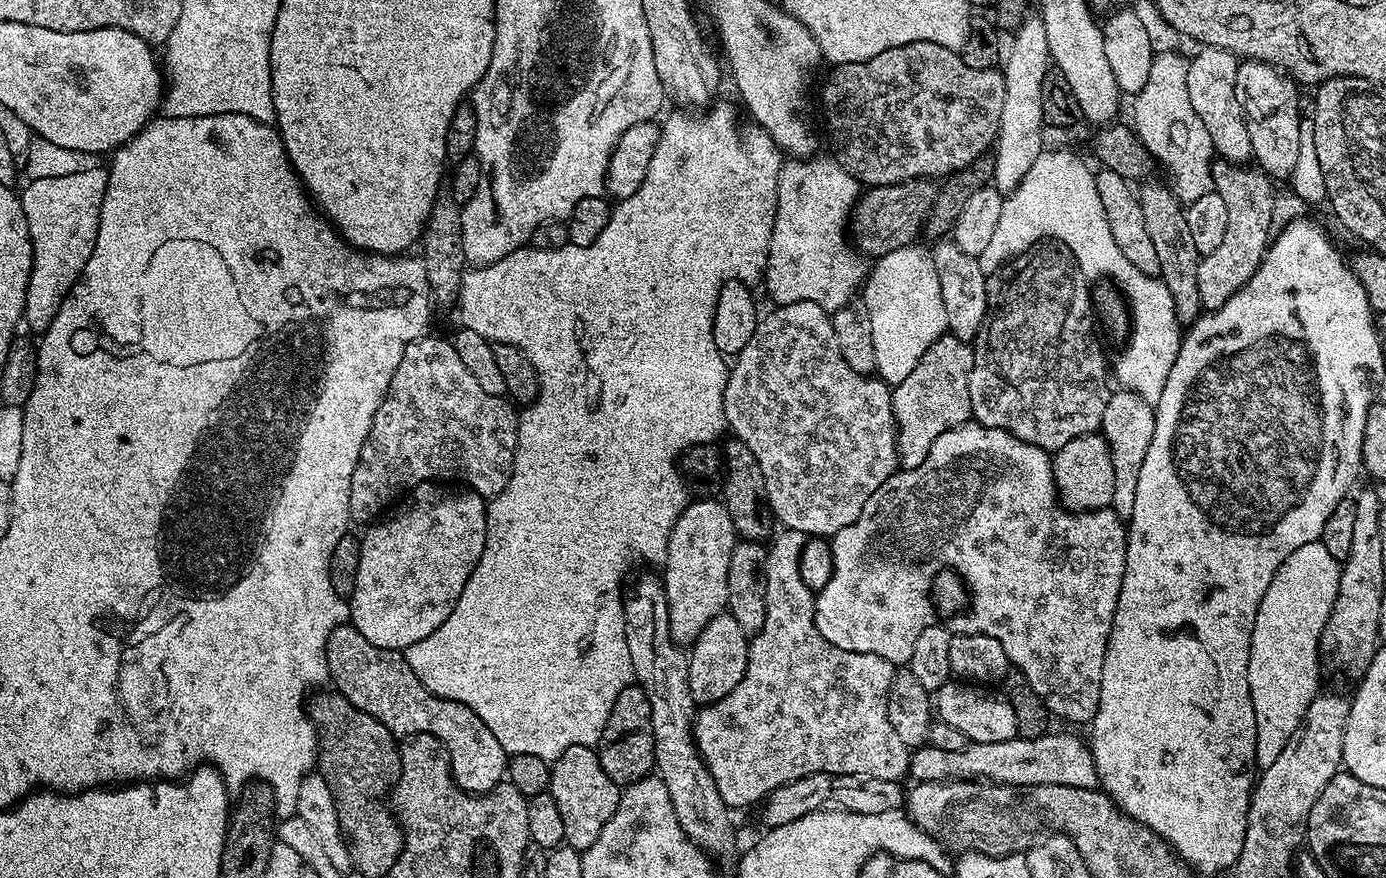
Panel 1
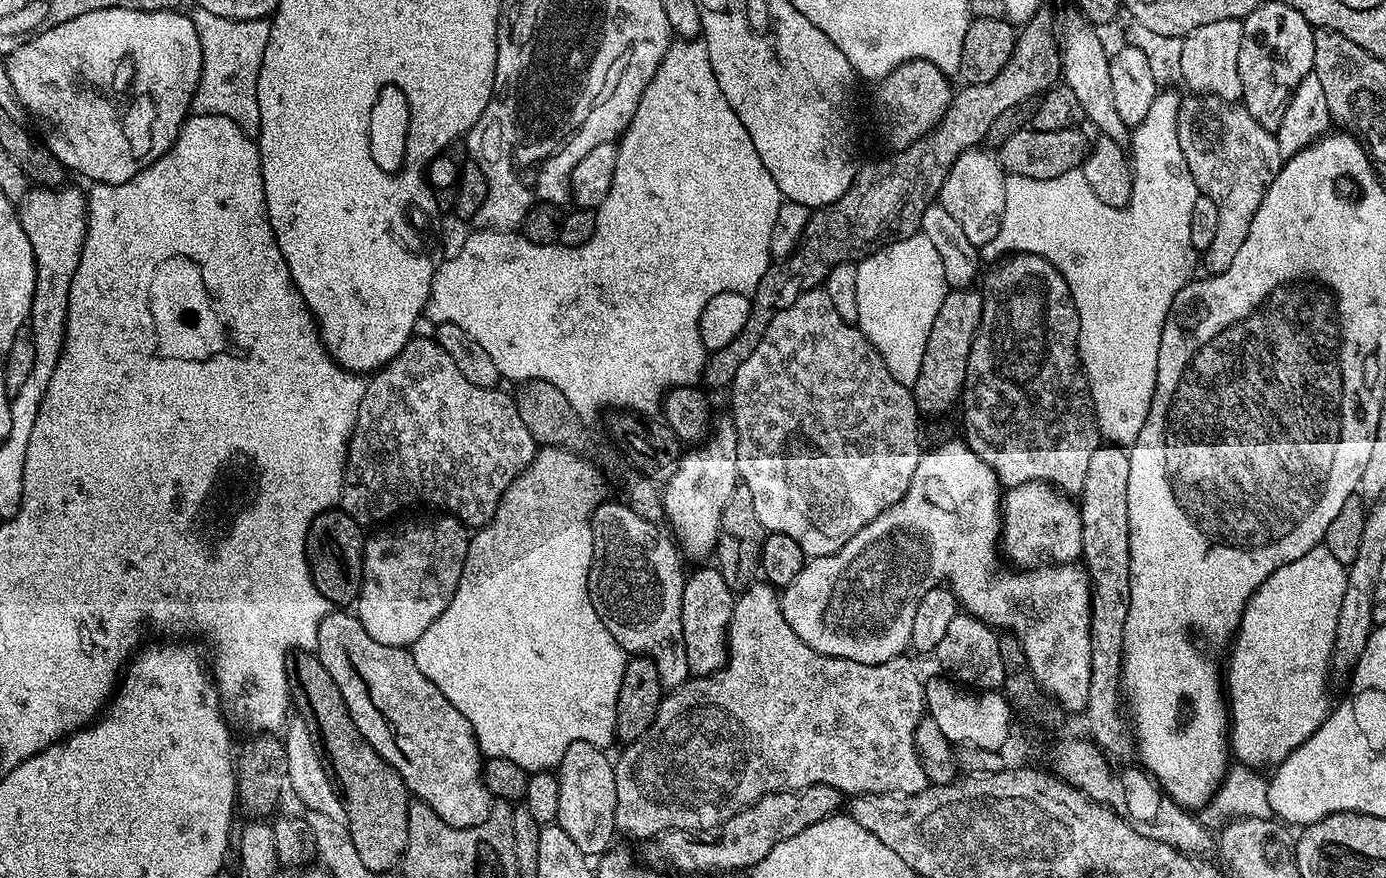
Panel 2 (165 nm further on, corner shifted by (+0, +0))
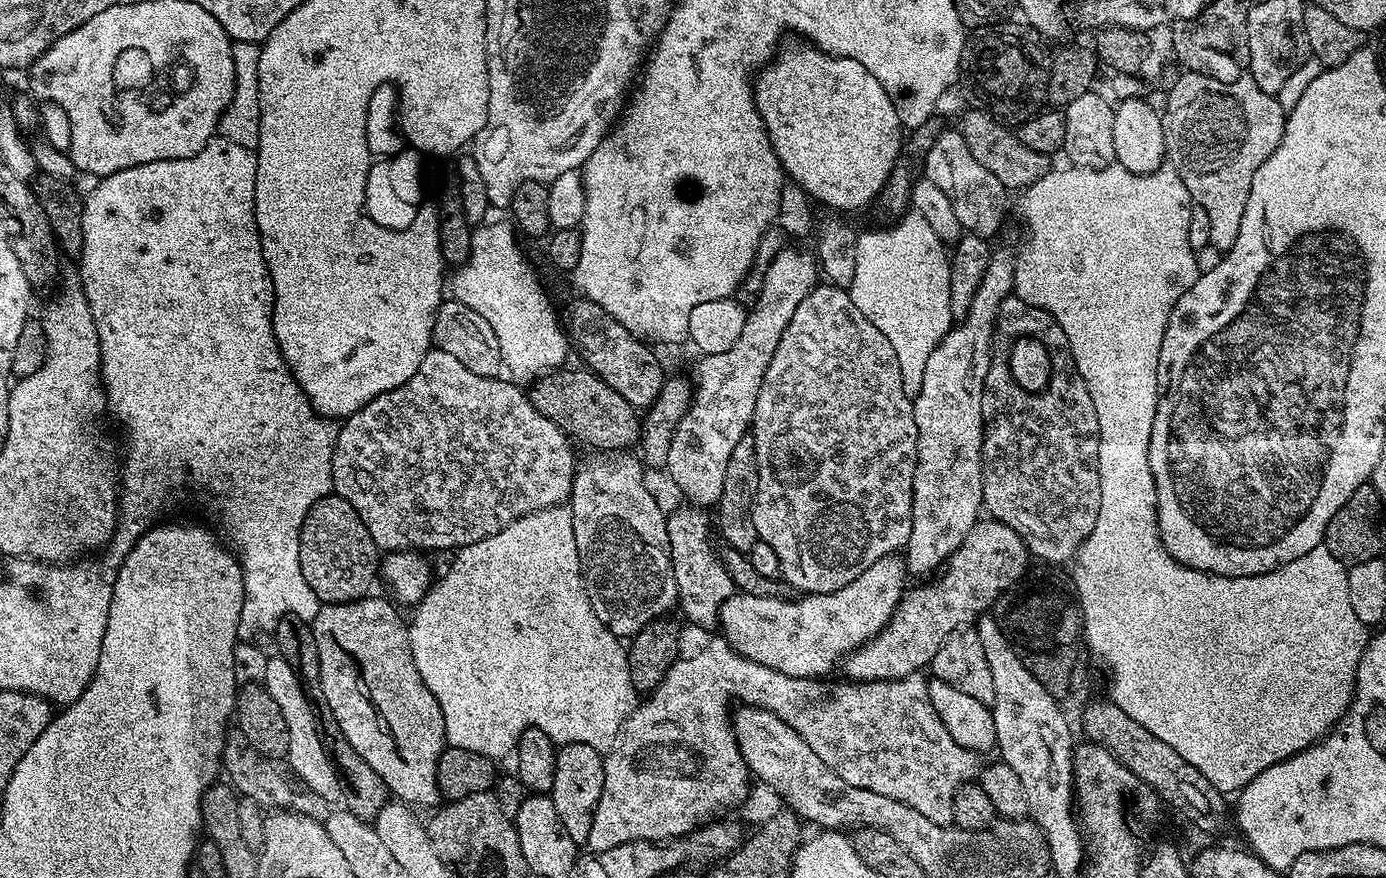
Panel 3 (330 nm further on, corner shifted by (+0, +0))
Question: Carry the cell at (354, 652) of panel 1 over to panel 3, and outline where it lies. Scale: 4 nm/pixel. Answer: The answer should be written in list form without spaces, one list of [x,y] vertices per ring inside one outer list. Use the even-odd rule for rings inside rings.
[[[376,594],[345,604],[321,604],[318,614],[311,620],[314,642],[318,642],[320,659],[320,683],[322,703],[330,706],[338,730],[374,766],[378,778],[386,782],[389,793],[397,801],[409,806],[441,803],[442,795],[436,784],[439,756],[444,752],[444,715],[438,698],[430,694],[430,686],[422,682],[418,666],[414,666],[414,654],[410,650],[408,624],[400,617],[401,609],[391,599],[379,600]]]

